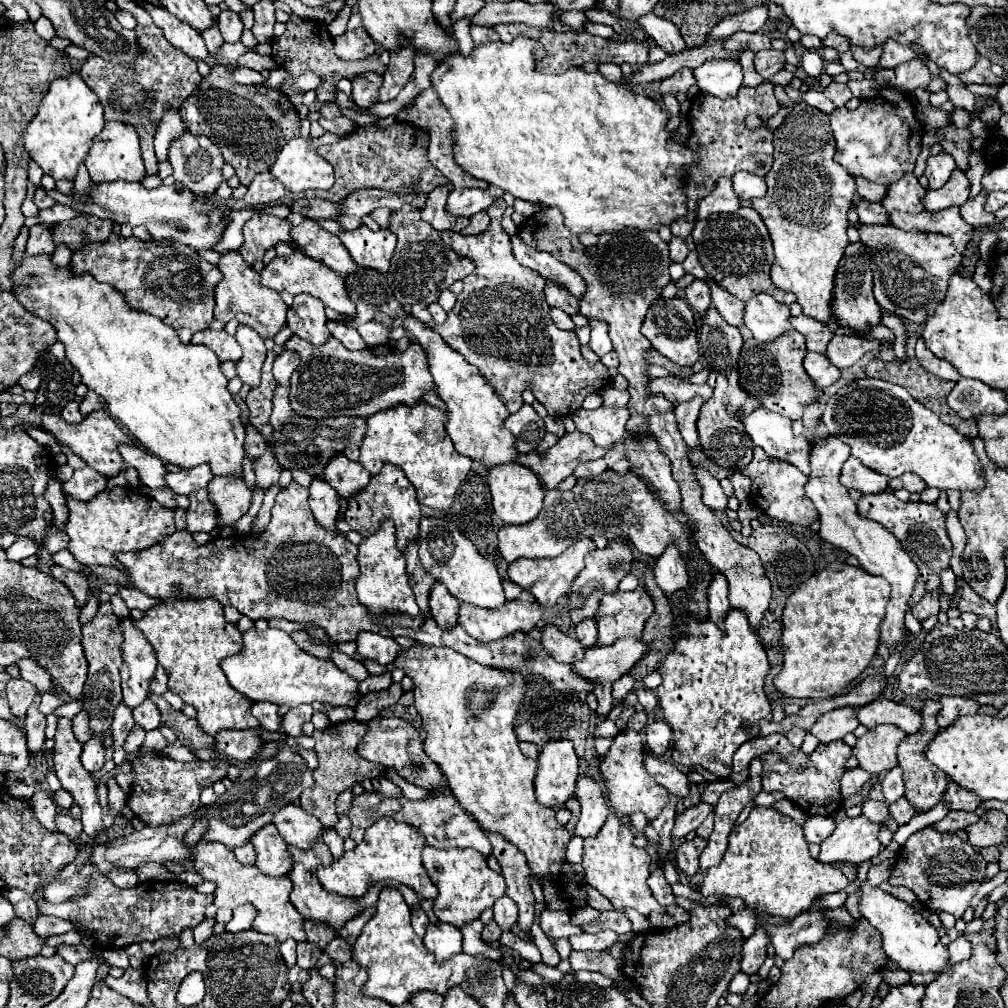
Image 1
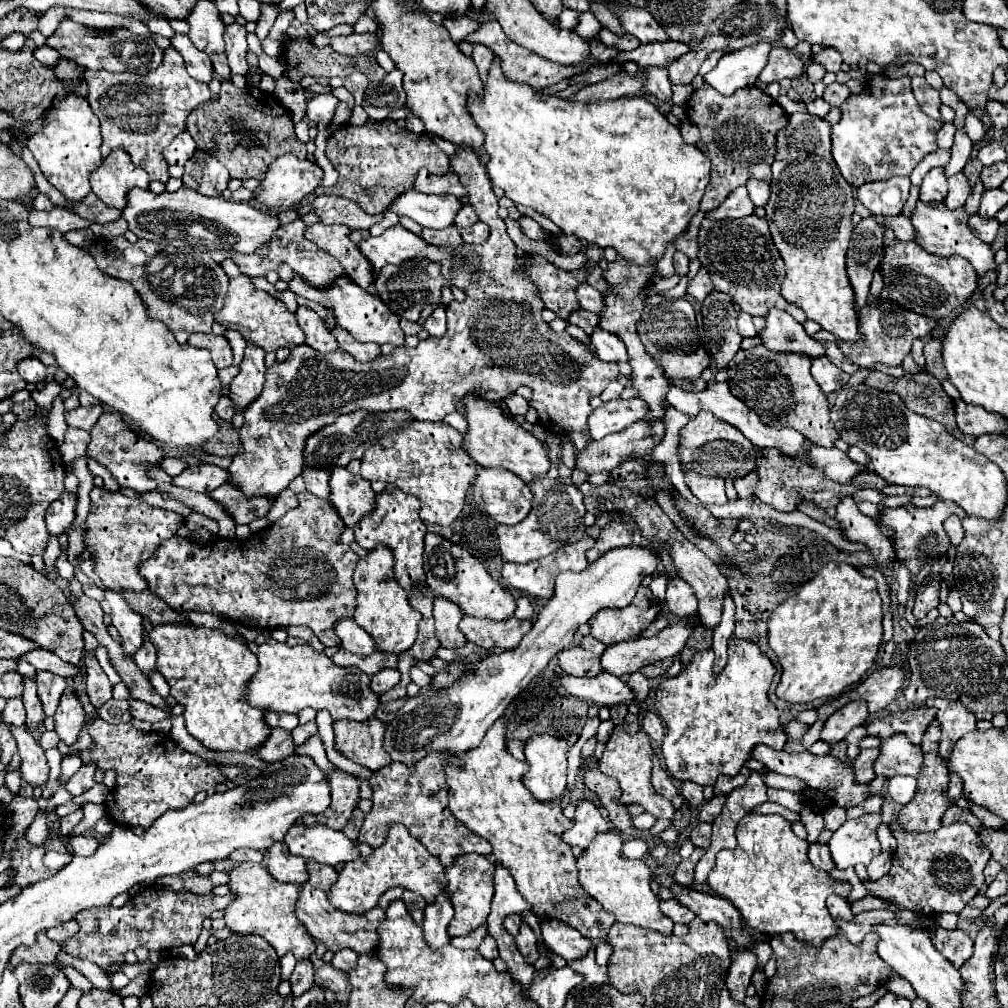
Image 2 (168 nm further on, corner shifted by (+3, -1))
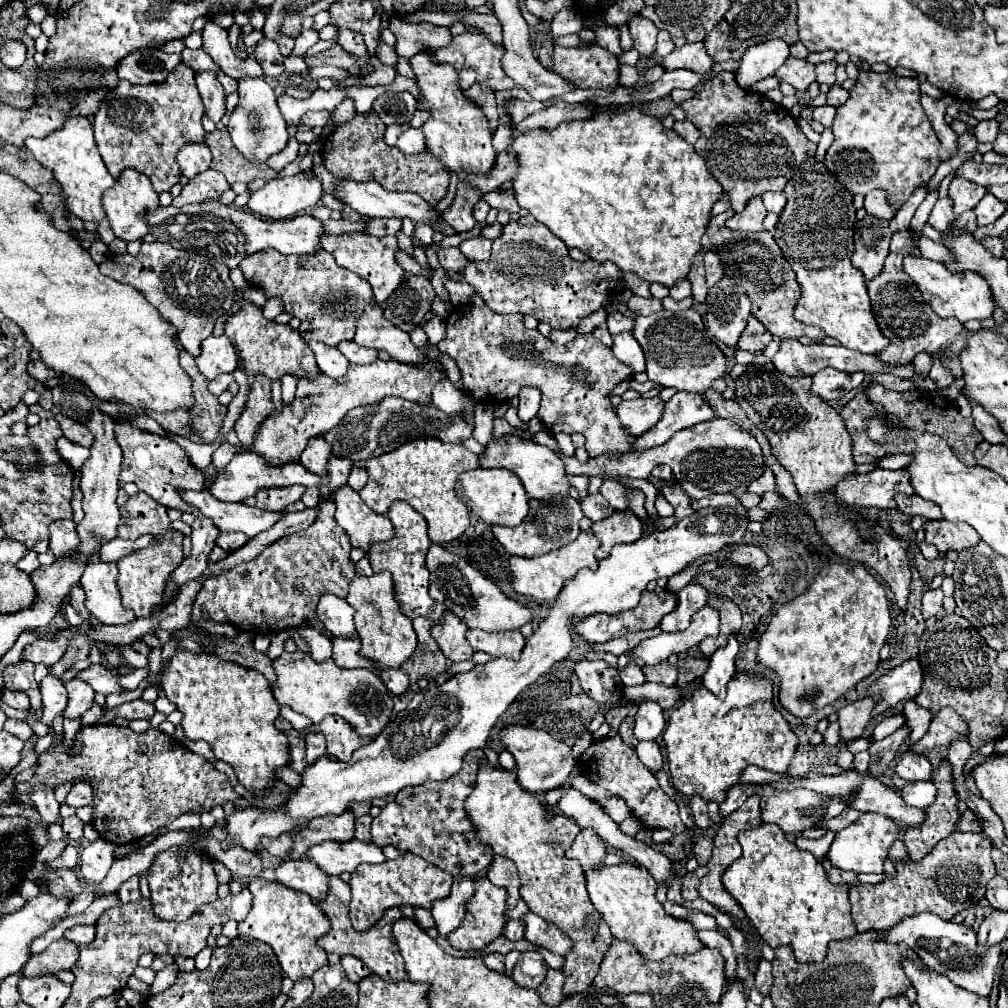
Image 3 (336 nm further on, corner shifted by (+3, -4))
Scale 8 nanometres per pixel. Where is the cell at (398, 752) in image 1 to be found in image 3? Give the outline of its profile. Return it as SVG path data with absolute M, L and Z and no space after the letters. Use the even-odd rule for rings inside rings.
M337 715L327 717L319 725L313 725L311 731L321 731L327 737L327 755L339 759L339 761L349 761L351 753L363 745L369 745L373 739L371 737L357 737L357 731L343 721Z

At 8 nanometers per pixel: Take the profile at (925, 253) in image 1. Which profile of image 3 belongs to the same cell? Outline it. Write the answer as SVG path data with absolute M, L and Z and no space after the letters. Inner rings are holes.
M907 255L903 259L903 271L909 275L915 289L921 293L923 301L939 317L957 317L961 323L967 323L969 319L987 319L995 311L995 305L993 305L993 299L989 293L989 285L977 273L971 273L971 271L951 273L951 271L947 271L947 267L943 263L929 261L919 255Z

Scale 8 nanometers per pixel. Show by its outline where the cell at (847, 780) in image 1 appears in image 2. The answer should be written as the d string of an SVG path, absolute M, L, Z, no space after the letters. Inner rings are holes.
M879 748L861 750L859 758L853 762L857 782L871 782L877 776L877 774L873 774L873 762L877 760L877 754L879 754Z

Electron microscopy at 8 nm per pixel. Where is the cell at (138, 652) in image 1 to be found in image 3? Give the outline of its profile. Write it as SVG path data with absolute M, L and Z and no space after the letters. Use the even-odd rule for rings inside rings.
M99 551L93 561L89 561L81 585L85 589L85 607L91 617L105 625L125 625L135 619L131 609L121 605L121 595L117 593L117 565L115 563L101 563Z

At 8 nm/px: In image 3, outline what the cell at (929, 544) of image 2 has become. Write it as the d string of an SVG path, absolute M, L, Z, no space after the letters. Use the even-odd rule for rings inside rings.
M935 519L927 521L923 529L925 529L925 541L933 543L941 553L949 549L961 551L979 541L977 531L967 523L951 523L947 519Z

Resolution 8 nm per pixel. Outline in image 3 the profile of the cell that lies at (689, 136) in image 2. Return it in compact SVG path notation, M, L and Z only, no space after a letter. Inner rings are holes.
M677 121L677 123L673 125L673 129L675 129L687 143L691 143L691 145L699 139L699 129L697 129L691 121Z

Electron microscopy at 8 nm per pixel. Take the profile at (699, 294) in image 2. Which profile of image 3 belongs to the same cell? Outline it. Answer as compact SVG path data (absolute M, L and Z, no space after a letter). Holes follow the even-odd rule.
M713 251L705 253L705 279L707 279L707 289L711 289L721 277L723 277L721 259Z

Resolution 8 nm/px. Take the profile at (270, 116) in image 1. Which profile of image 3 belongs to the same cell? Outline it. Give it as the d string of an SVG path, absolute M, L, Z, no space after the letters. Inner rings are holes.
M215 129L213 133L205 133L205 145L213 153L211 167L221 171L229 183L251 183L257 177L261 177L263 181L271 181L277 177L277 171L265 167L265 163L245 159L231 143L227 129Z

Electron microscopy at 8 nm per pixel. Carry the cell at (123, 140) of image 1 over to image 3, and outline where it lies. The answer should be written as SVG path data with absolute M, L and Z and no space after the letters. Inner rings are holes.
M123 169L121 177L115 181L115 185L111 189L107 189L103 193L101 201L103 201L105 213L109 217L111 229L123 241L141 239L147 233L147 225L141 219L137 219L137 215L143 213L145 209L155 209L159 205L159 197L157 197L155 189L151 187L151 181L143 173L139 173L137 169Z

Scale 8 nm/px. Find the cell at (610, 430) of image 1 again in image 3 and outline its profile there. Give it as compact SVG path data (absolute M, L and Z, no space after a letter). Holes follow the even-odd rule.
M639 397L633 401L621 401L615 407L615 413L621 421L621 427L629 435L641 435L661 419L663 405L665 403L659 397L653 397L653 399L641 399Z

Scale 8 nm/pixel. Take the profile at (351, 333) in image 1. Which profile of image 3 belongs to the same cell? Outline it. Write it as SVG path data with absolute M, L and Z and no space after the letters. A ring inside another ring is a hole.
M341 341L337 345L337 349L349 359L349 363L357 363L357 365L369 365L377 359L377 351L369 349L369 347L361 347L355 341Z

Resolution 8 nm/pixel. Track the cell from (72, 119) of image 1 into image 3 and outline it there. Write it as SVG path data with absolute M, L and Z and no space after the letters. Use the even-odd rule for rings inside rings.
M69 117L61 129L51 133L45 139L27 139L25 147L33 153L35 161L53 173L61 185L61 197L67 209L83 221L99 221L105 211L101 207L101 195L105 189L113 187L115 179L105 169L97 143L93 137L93 127L89 117Z

